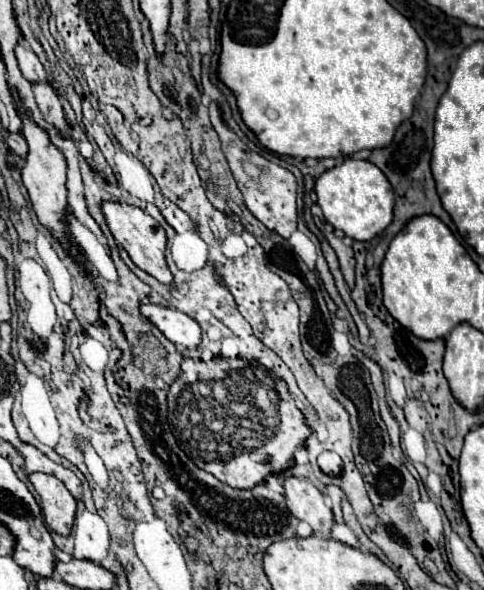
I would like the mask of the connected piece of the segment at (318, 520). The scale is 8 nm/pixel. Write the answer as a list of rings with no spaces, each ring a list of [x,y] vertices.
[[[286,477],[284,489],[290,513],[300,521],[310,523],[314,533],[330,535],[334,515],[320,491],[310,481],[298,477]]]

